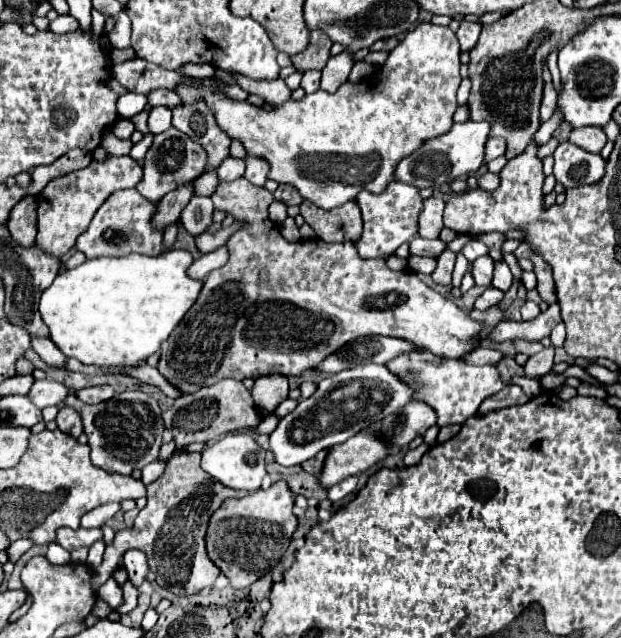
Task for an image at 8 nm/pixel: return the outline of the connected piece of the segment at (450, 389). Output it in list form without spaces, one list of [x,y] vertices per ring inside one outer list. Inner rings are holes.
[[[428,349],[416,353],[410,351],[408,359],[410,359],[408,373],[394,373],[394,375],[398,375],[402,381],[406,381],[406,385],[414,389],[414,401],[424,401],[434,409],[434,413],[438,413],[438,421],[436,421],[438,427],[460,425],[462,421],[466,421],[466,417],[470,417],[470,413],[478,411],[480,403],[486,397],[498,393],[504,387],[500,373],[494,365],[474,367],[458,359],[446,359],[434,355]]]

